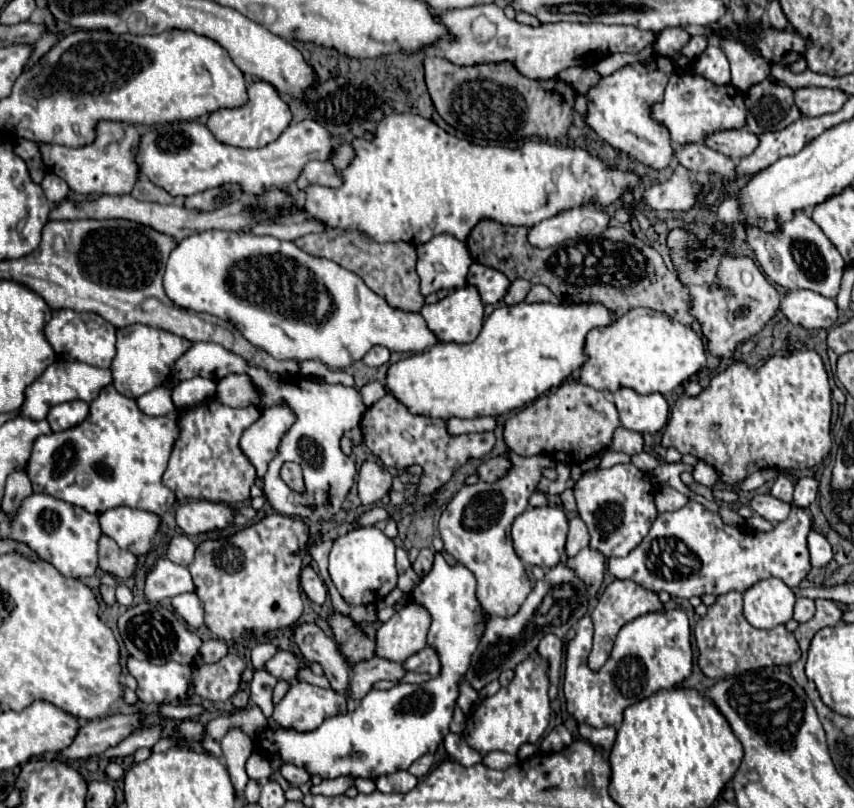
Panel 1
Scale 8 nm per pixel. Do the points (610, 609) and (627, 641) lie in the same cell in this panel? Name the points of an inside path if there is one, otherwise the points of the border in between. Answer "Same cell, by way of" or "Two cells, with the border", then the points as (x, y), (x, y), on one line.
Two cells, with the border (599, 669), (608, 661), (614, 640), (618, 637), (621, 627), (629, 623), (629, 621), (645, 615), (645, 613), (656, 611)

